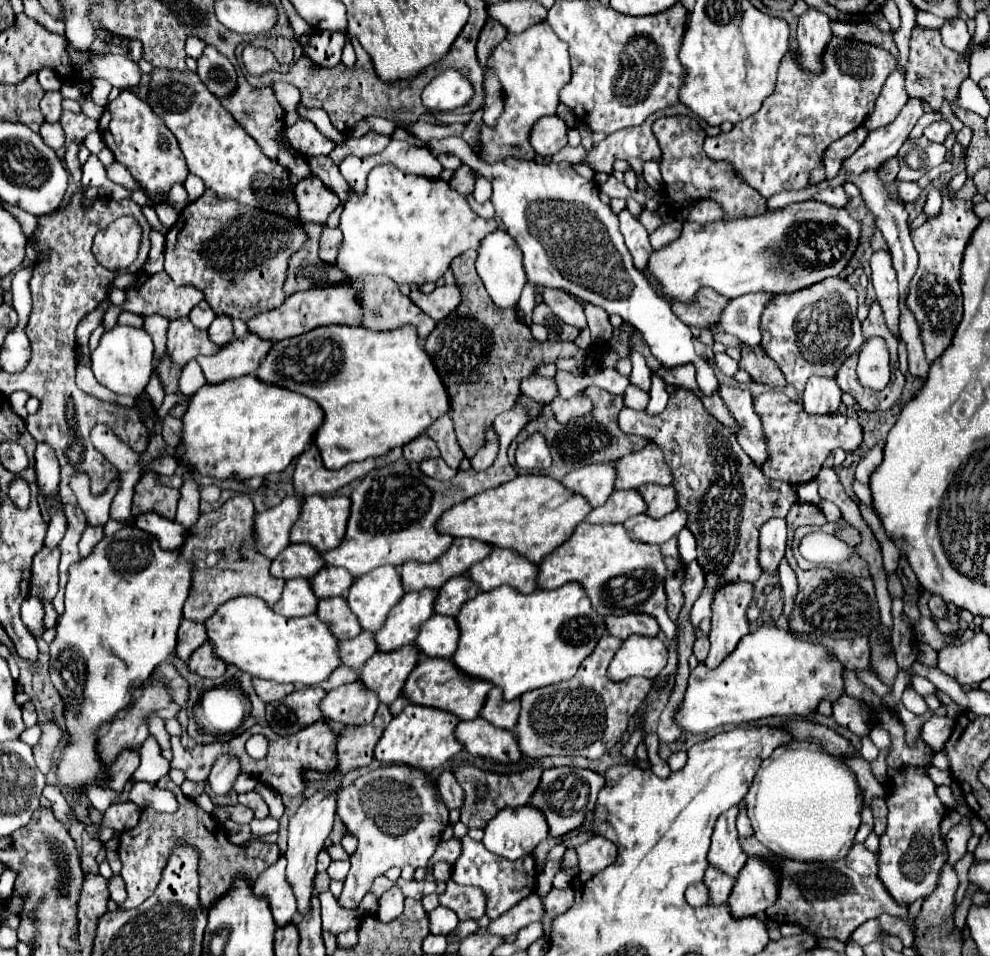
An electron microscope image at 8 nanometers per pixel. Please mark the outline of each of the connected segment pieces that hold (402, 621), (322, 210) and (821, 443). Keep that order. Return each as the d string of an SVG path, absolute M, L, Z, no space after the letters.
M437 590L407 592L389 612L385 624L373 634L377 650L391 652L413 642L417 628L433 614L433 600Z
M315 176L309 180L301 180L295 186L293 194L295 194L295 202L299 206L299 216L303 222L325 224L327 216L339 206L337 196L333 196L333 192L325 188L325 184L315 180Z
M769 390L769 392L763 392L759 394L755 400L753 400L753 408L757 412L757 416L761 418L761 424L763 424L763 436L765 436L765 442L767 442L767 460L765 464L761 466L763 474L769 476L771 480L781 480L781 482L787 482L787 484L807 484L811 482L817 472L823 468L823 462L827 460L827 456L835 450L835 448L843 448L845 452L851 452L855 450L861 440L863 440L863 434L861 434L861 426L857 424L857 420L853 418L847 418L847 416L841 416L841 414L833 414L833 416L809 416L803 412L803 404L799 402L793 402L789 400L783 392L779 390Z

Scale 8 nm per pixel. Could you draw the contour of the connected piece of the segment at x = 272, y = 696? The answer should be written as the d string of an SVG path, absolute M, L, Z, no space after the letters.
M253 680L251 682L257 696L263 700L263 702L277 702L281 698L285 698L287 694L291 694L295 690L293 684L277 684L277 682L269 682L269 680Z

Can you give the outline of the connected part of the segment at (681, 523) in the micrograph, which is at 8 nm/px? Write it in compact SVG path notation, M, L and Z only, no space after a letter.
M675 510L675 512L669 512L665 518L657 518L657 520L649 518L645 514L639 514L639 516L625 520L623 526L629 532L631 540L661 546L669 538L677 536L681 532L681 528L685 528L685 512Z

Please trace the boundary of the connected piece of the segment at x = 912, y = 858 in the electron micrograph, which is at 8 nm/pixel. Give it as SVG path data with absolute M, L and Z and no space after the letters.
M879 706L873 708L873 712L877 722L891 734L893 742L893 750L887 756L887 780L891 792L887 796L887 830L879 844L879 880L897 904L911 904L933 892L941 864L947 860L947 846L939 836L939 822L947 810L937 798L935 784L925 774L935 752L925 748L923 740L919 740L915 748L907 748L903 722L893 710Z

